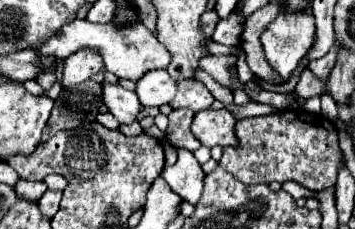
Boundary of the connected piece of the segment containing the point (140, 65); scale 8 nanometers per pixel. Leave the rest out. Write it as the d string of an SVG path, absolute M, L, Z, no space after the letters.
M76 19L68 25L64 25L54 37L50 37L46 43L40 45L38 53L66 59L72 53L76 53L78 49L86 49L86 47L94 47L102 53L104 65L110 73L114 73L120 79L130 79L130 81L138 81L144 73L148 73L152 69L166 69L170 63L170 53L166 51L166 47L162 47L162 43L156 39L156 35L150 33L144 25L130 25L130 27L126 27L126 25L122 27L122 25L114 25L114 23L94 25L86 19Z

